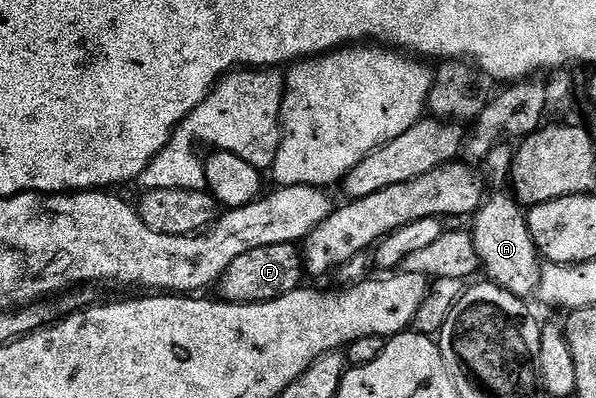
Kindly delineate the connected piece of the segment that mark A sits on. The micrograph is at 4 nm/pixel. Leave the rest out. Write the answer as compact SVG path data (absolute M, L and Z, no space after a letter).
M510 192L495 193L492 197L490 194L473 214L474 221L475 229L470 230L470 235L482 272L487 272L486 280L518 297L534 298L539 292L541 258L529 235L524 206L520 205Z

